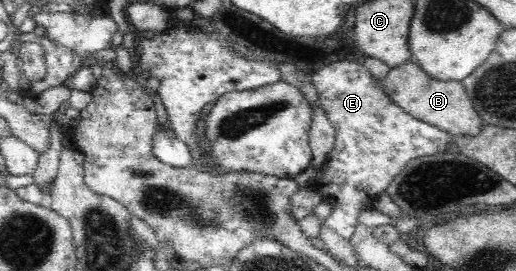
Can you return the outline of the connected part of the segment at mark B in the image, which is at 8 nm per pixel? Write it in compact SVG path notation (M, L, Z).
M407 61L397 67L390 68L389 73L381 79L384 92L401 109L412 117L438 129L445 130L454 136L479 135L483 130L484 122L474 109L462 81L439 81L433 79L419 65Z

